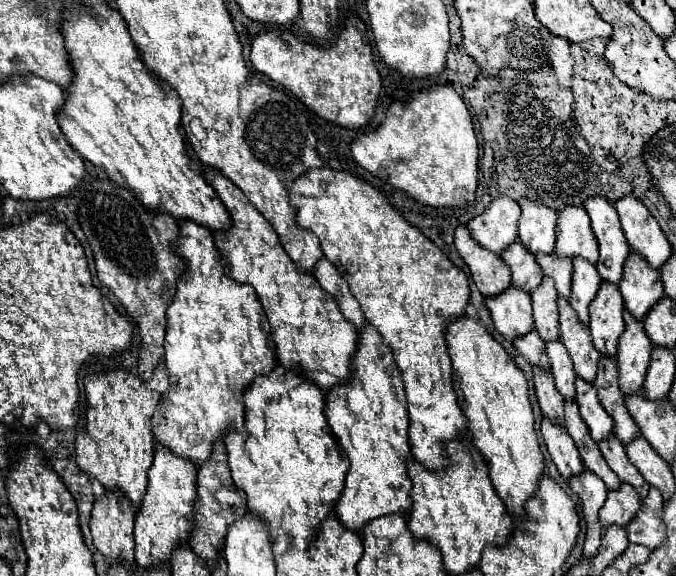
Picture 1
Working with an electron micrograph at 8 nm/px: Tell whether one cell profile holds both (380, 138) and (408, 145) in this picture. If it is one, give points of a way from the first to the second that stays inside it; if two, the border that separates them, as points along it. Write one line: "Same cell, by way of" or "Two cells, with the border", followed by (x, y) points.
Same cell, by way of (394, 141)

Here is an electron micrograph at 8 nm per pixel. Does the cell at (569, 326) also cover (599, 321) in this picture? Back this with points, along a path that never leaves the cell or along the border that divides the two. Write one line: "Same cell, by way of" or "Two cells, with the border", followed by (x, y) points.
Two cells, with the border (588, 327), (590, 329), (590, 334), (592, 337), (592, 344), (594, 345), (594, 348), (596, 348), (596, 350), (601, 354), (601, 356)

